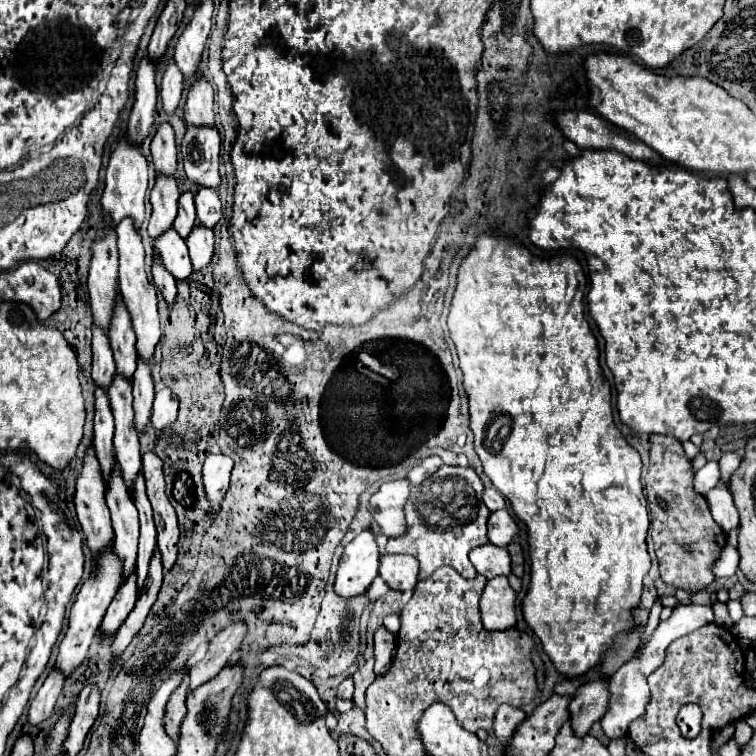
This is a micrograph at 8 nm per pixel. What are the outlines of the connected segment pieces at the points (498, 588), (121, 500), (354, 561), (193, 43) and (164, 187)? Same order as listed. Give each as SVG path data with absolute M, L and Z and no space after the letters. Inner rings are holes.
M494 577L486 583L480 599L482 623L490 631L510 629L516 625L516 593L508 585L508 577Z
M118 467L114 469L114 481L110 481L106 491L106 505L112 515L114 527L114 553L122 563L120 583L126 583L128 577L136 569L136 553L138 553L138 511L132 503L132 497L126 493L122 485L122 477L118 477Z
M370 529L362 531L344 547L336 573L336 593L346 599L364 593L378 575L380 557L382 553L376 545L376 535Z
M204 1L192 15L188 27L180 35L176 43L176 53L174 61L178 69L184 75L184 83L192 83L196 79L196 73L200 69L200 57L206 45L206 39L210 35L210 25L212 25L212 1Z
M156 177L156 185L150 191L152 203L152 217L148 223L150 243L154 243L162 233L172 229L178 213L178 197L180 191L172 177Z

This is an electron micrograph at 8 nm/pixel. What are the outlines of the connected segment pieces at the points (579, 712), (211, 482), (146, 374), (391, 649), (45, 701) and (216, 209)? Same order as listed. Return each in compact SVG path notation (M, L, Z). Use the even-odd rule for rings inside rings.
M598 675L596 679L584 683L574 693L570 703L570 719L576 735L586 735L594 721L600 721L606 715L610 703L608 679Z
M212 453L204 461L202 475L204 475L206 495L212 503L212 513L218 513L220 509L220 501L230 485L232 469L234 469L234 461L224 453Z
M138 361L138 369L134 373L134 425L140 435L146 433L146 427L150 423L152 413L152 401L154 401L154 381L150 375L150 369Z
M378 627L374 635L374 657L376 657L374 671L376 675L382 675L386 673L386 669L390 669L390 661L394 659L394 653L396 653L396 635L388 633L384 627Z
M52 669L50 675L46 677L44 685L40 687L38 695L34 697L34 701L28 707L28 725L30 727L38 727L42 721L46 721L52 715L62 687L64 687L62 677L58 677L58 673L54 673L54 669Z
M198 189L194 203L198 211L198 225L206 229L214 229L216 223L222 219L222 207L220 207L218 193L214 189Z

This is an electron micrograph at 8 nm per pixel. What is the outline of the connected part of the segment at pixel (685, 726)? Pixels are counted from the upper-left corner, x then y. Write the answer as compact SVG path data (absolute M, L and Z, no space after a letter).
M688 703L678 713L678 727L684 737L694 739L702 733L702 709L696 703Z

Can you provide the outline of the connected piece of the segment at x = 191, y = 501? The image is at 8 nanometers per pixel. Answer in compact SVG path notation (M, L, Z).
M178 473L176 481L174 481L174 499L186 509L196 507L196 503L198 503L196 485L188 473Z

